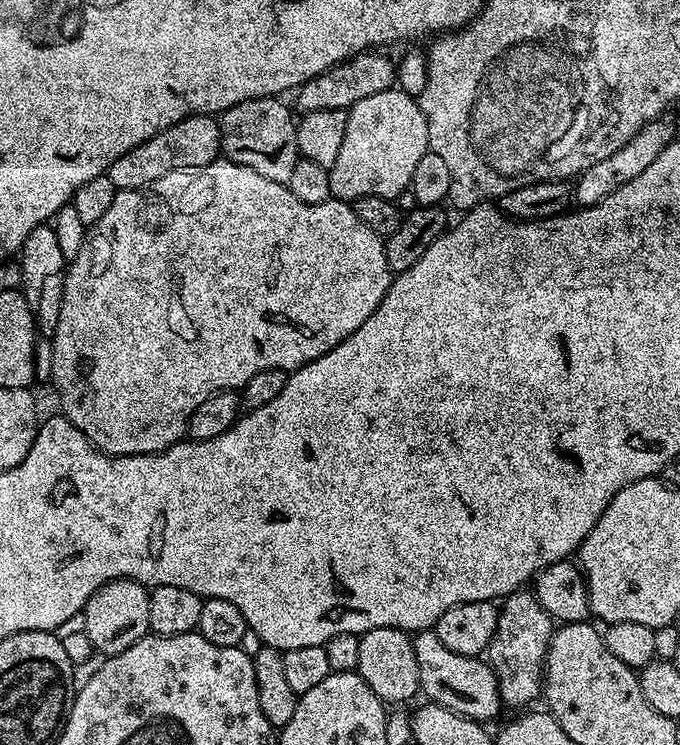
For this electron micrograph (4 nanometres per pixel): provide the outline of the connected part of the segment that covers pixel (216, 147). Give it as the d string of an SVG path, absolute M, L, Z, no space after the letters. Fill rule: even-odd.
M215 115L188 116L185 120L179 120L174 126L154 134L154 138L142 142L142 146L134 146L130 154L122 154L122 158L118 158L108 167L106 174L110 182L114 182L117 190L121 188L145 189L158 178L171 172L206 166L214 162L221 152L219 119Z

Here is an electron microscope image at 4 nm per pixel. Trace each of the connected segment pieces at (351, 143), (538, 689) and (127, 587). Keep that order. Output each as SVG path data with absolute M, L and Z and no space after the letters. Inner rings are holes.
M393 86L382 90L382 94L374 94L370 98L362 98L362 102L354 102L354 106L347 109L348 117L346 118L346 134L342 141L342 147L338 158L334 162L334 166L328 169L328 177L330 178L330 190L333 197L337 200L351 202L358 198L366 198L367 196L377 196L378 198L386 198L387 200L395 200L403 191L411 189L412 179L414 178L414 169L418 167L418 161L429 152L428 146L428 127L426 126L426 118L422 114L417 97L408 96L405 92L401 92L399 87Z
M528 590L511 592L509 596L503 597L498 611L498 626L494 630L494 638L488 644L486 660L496 676L501 705L508 707L509 704L512 708L520 708L516 710L524 710L535 705L532 703L536 699L541 699L544 659L548 653L548 643L552 640L554 621Z
M111 580L99 588L86 602L82 613L82 631L92 643L101 657L107 658L114 654L122 654L134 642L149 635L150 629L150 598L149 589L136 580Z

